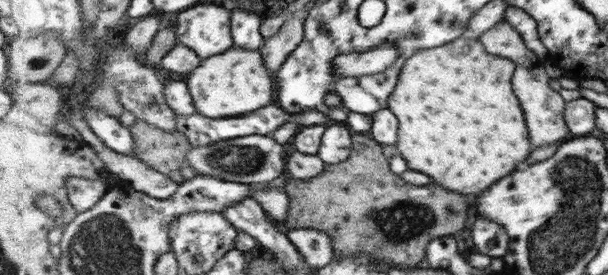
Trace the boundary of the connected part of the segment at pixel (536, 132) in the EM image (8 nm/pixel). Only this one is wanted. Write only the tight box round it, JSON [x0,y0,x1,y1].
[480,20,572,148]

